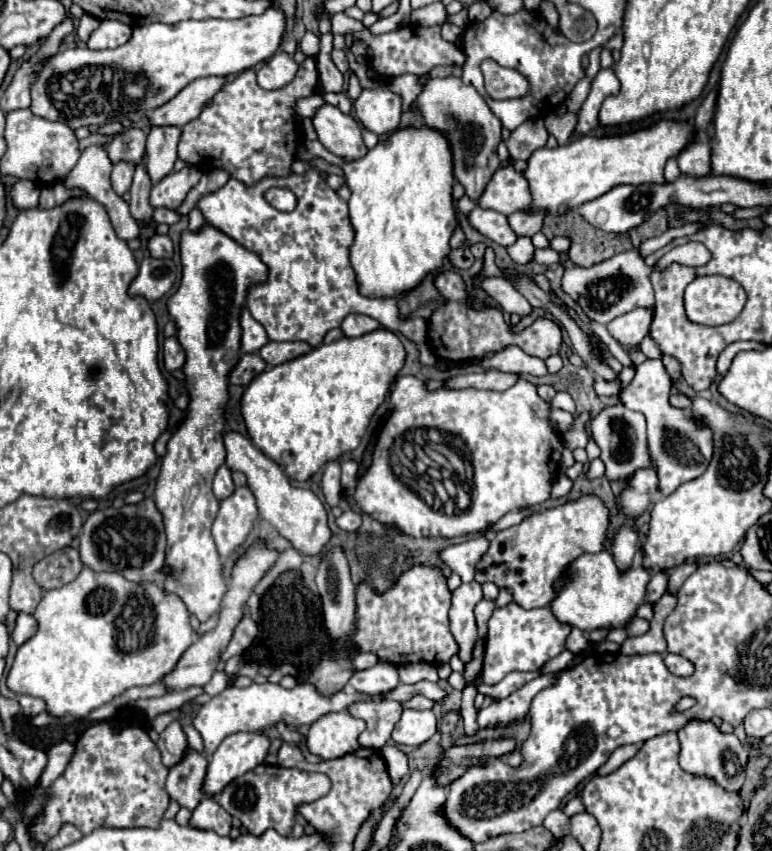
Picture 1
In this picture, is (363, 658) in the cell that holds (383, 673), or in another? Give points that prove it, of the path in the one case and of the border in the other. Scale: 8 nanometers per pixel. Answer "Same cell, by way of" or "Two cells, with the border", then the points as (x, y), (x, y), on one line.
Two cells, with the border (354, 671), (366, 670), (367, 668), (370, 668), (371, 666), (377, 664), (377, 662), (380, 662)

